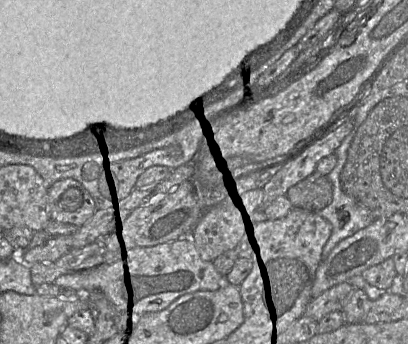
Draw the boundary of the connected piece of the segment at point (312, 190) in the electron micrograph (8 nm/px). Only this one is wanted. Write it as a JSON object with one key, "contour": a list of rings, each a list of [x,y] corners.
{"contour":[[[316,171],[289,188],[286,194],[293,207],[318,213],[332,202],[329,177]]]}

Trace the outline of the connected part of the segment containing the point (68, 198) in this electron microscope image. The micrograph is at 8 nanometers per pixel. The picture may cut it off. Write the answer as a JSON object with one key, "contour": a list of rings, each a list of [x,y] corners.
{"contour":[[[69,178],[59,180],[50,186],[47,196],[51,221],[80,227],[96,211],[89,193],[80,183]]]}

